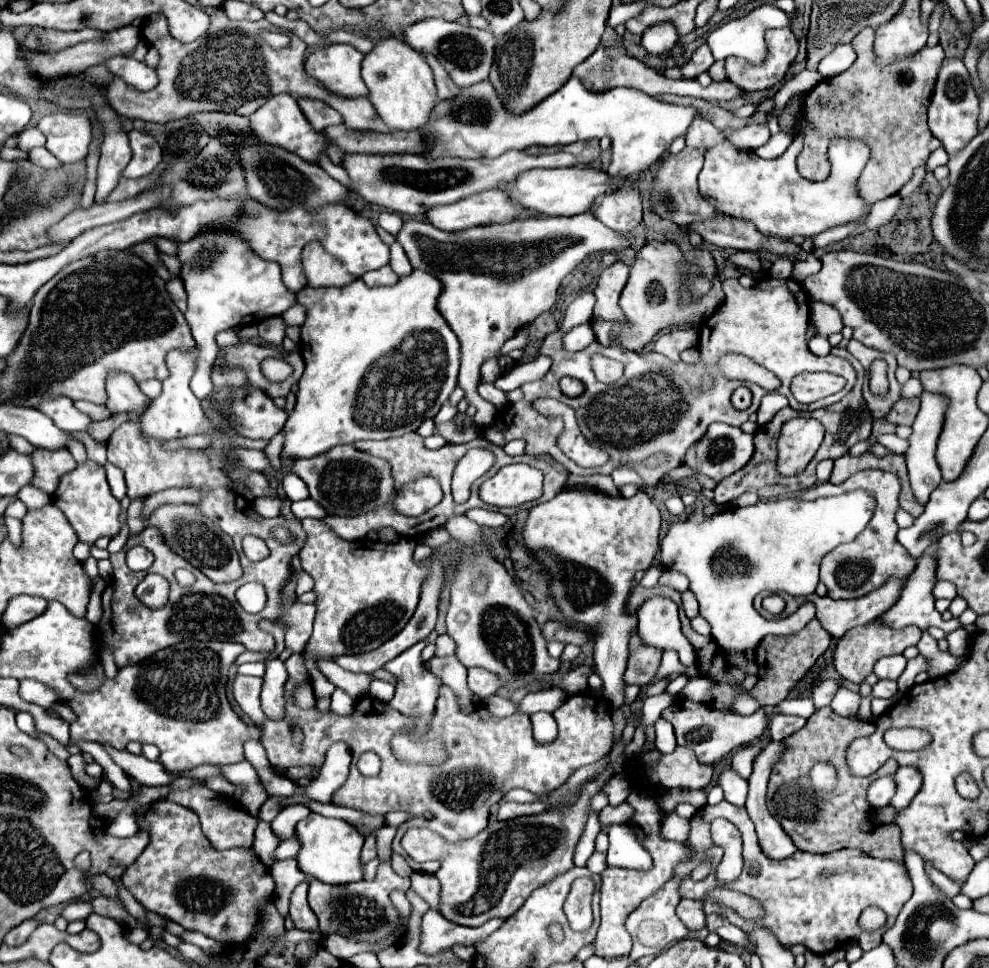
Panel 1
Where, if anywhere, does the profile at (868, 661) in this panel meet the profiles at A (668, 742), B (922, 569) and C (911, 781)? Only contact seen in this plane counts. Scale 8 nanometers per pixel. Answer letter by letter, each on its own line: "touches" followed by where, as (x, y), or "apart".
A: apart
B: touches (899, 629)
C: apart

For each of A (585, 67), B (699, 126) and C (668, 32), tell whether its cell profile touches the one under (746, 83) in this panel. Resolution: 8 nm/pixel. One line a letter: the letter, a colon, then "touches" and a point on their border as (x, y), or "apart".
A: touches (735, 85)
B: apart
C: apart

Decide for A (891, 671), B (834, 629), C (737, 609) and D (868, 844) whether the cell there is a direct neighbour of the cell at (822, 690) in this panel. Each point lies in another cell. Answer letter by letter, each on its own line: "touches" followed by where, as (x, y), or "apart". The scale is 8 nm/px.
A: apart
B: apart
C: apart
D: touches (821, 708)

